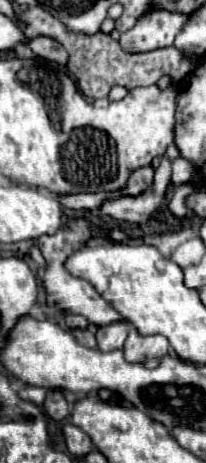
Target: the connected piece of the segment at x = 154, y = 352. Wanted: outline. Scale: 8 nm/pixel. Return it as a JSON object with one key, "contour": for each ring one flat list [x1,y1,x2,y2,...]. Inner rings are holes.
{"contour":[[130,328,124,344,124,358,128,362,144,362,148,368,154,368,168,348,170,346,164,336,142,336,136,328]]}

